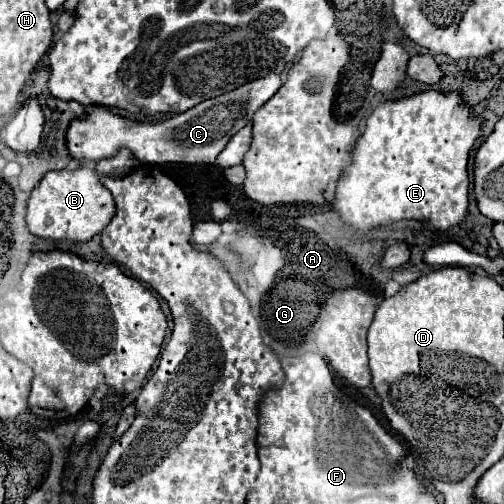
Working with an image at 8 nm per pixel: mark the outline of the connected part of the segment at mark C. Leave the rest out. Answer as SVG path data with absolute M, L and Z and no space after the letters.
M269 72L263 78L239 86L237 90L205 100L183 114L147 124L121 118L113 114L111 108L91 106L85 110L85 120L71 122L67 148L73 152L71 156L81 162L97 162L113 156L119 148L129 148L141 162L149 164L215 164L217 154L225 148L233 134L253 120L253 114L281 88L281 84L281 76L277 72Z

